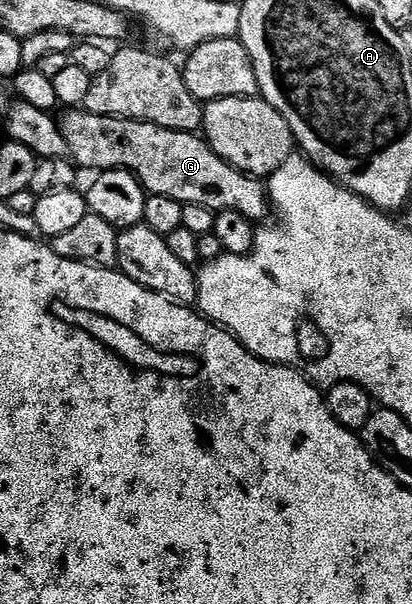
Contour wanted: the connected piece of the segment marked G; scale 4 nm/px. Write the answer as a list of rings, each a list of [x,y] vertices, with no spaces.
[[[69,109],[64,112],[65,116],[60,116],[59,126],[63,137],[67,141],[69,146],[69,155],[71,156],[72,162],[76,164],[78,168],[93,171],[92,173],[100,173],[103,171],[129,171],[134,175],[142,187],[145,188],[149,195],[158,195],[159,197],[171,197],[175,201],[179,201],[184,206],[190,207],[191,205],[199,205],[203,209],[212,211],[214,213],[219,211],[238,211],[243,213],[243,217],[247,217],[250,221],[258,221],[265,214],[270,214],[271,204],[269,202],[269,192],[266,184],[262,182],[260,178],[247,175],[244,171],[235,169],[227,161],[223,161],[223,157],[219,157],[219,153],[215,153],[209,148],[208,142],[200,134],[192,131],[176,131],[175,129],[163,129],[159,125],[151,125],[150,123],[144,123],[138,119],[120,119],[119,117],[107,117],[106,115],[96,115],[90,111],[84,109]]]

